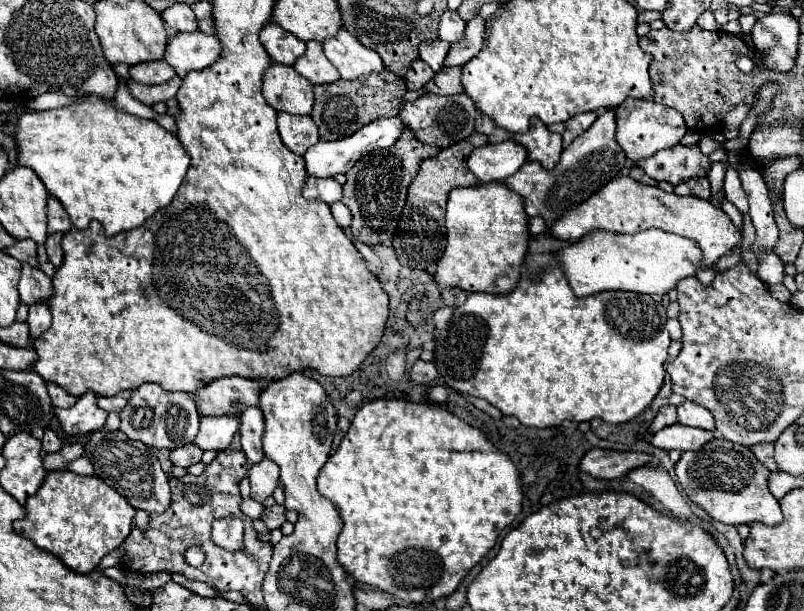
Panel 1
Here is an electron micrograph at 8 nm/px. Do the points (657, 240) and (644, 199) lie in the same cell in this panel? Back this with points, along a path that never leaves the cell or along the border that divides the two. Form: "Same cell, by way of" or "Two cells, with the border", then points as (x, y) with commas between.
Two cells, with the border (597, 230), (632, 234), (645, 231), (646, 229), (658, 228), (668, 233), (687, 237), (698, 244), (702, 254), (702, 266)

